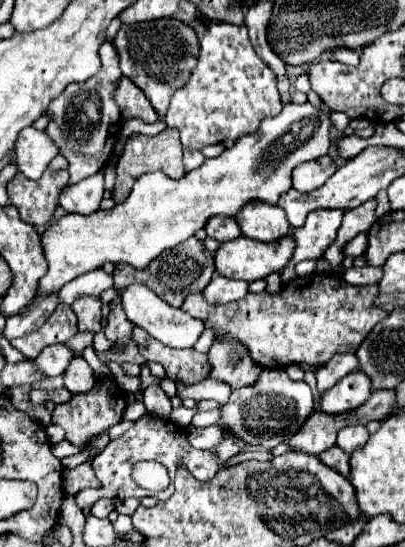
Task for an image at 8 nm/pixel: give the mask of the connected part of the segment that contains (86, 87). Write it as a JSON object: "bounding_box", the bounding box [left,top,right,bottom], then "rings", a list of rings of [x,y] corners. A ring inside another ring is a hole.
{"bounding_box":[45,42,121,184],"rings":[[[103,42],[99,48],[99,58],[101,58],[101,72],[97,76],[81,82],[81,84],[69,84],[61,96],[51,100],[47,108],[47,116],[51,118],[45,134],[57,144],[59,154],[67,158],[69,162],[69,182],[75,184],[91,174],[101,172],[101,168],[107,164],[111,150],[117,142],[117,132],[115,124],[119,124],[121,114],[119,108],[113,100],[113,90],[115,84],[121,76],[119,70],[119,58],[111,42]]]}

